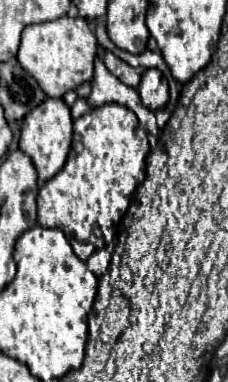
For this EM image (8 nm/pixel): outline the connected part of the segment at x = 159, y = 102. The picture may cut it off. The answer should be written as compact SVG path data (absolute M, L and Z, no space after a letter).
M155 68L147 70L139 84L139 96L143 100L143 106L147 106L149 110L161 110L169 100L167 78Z

